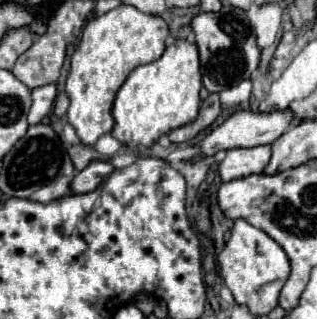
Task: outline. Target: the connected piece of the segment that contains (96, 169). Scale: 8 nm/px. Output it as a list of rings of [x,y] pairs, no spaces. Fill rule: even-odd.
[[[91,161],[71,181],[71,193],[73,195],[85,195],[89,191],[95,191],[111,171],[113,171],[113,165],[109,165],[105,161]]]

